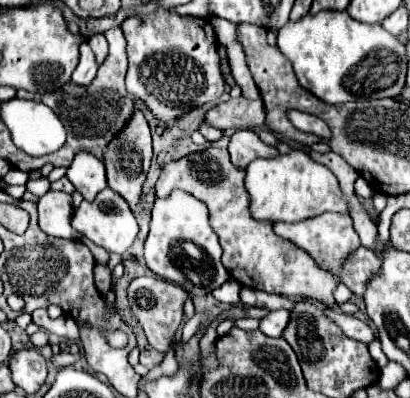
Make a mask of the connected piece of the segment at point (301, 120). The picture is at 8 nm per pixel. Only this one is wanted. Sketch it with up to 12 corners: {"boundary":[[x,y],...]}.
{"boundary":[[288,111],[288,119],[300,131],[328,137],[328,125],[318,117]]}

